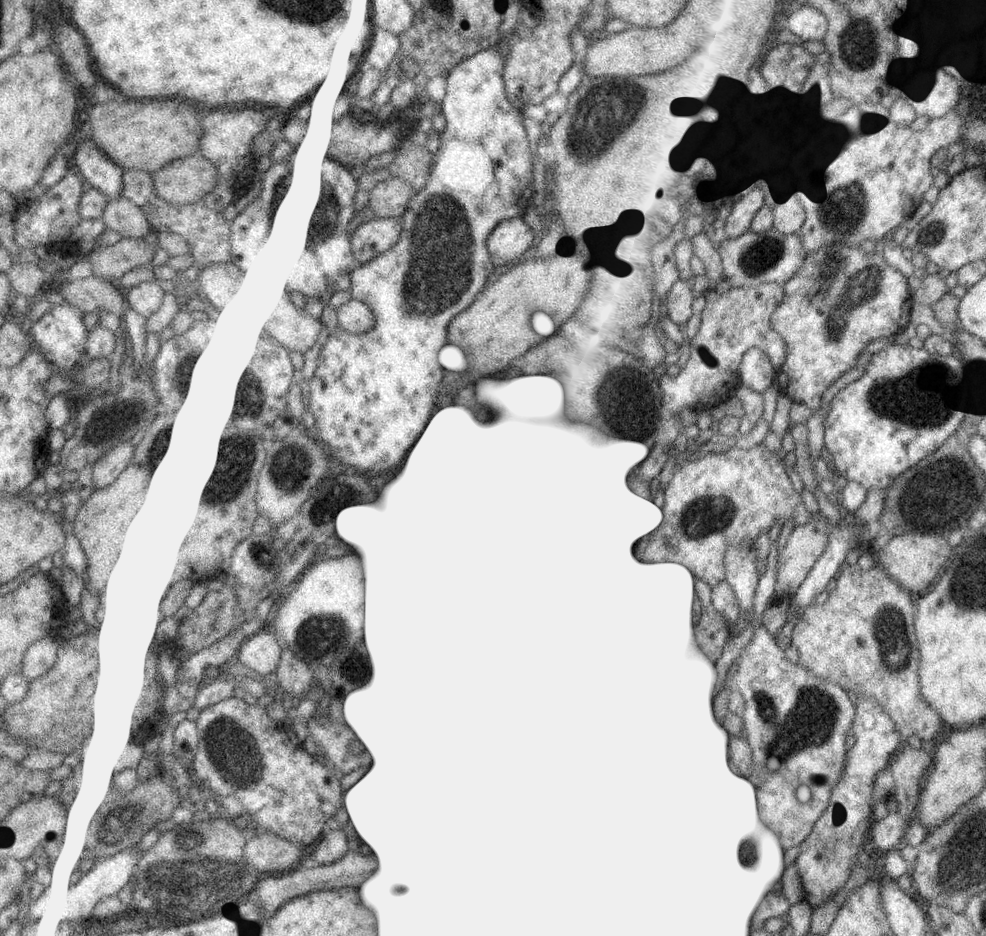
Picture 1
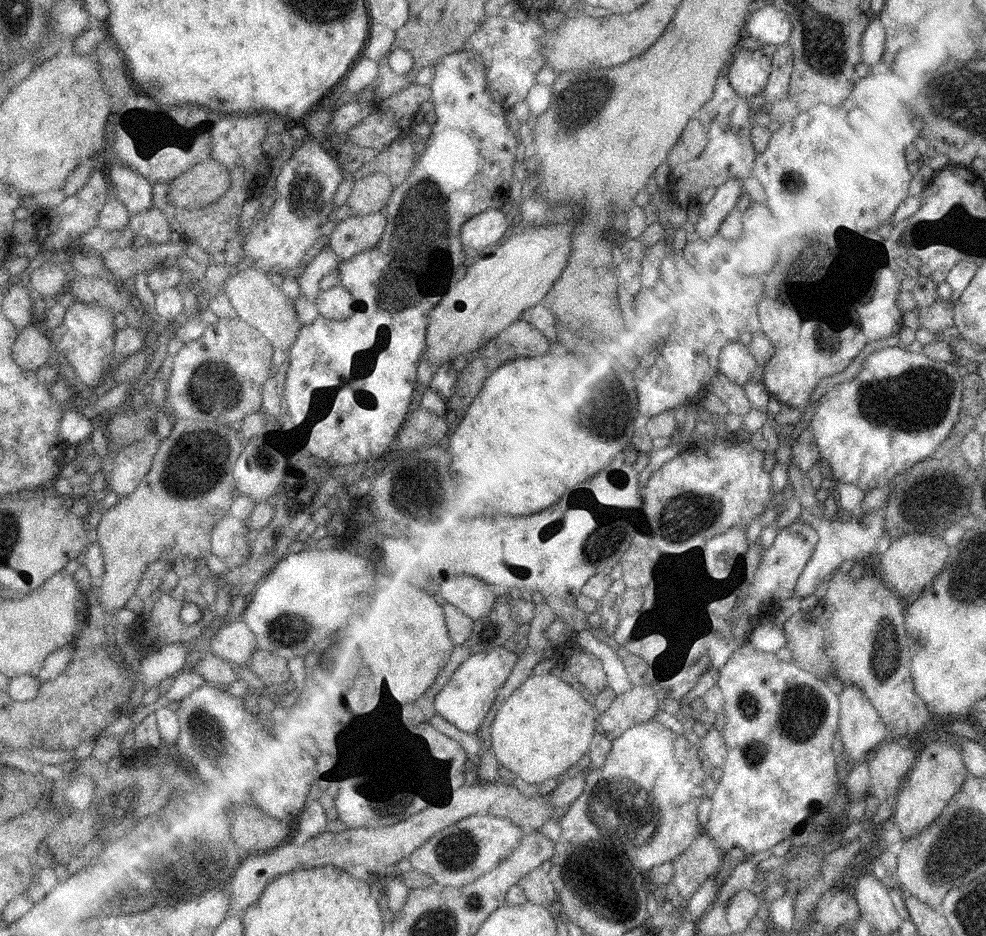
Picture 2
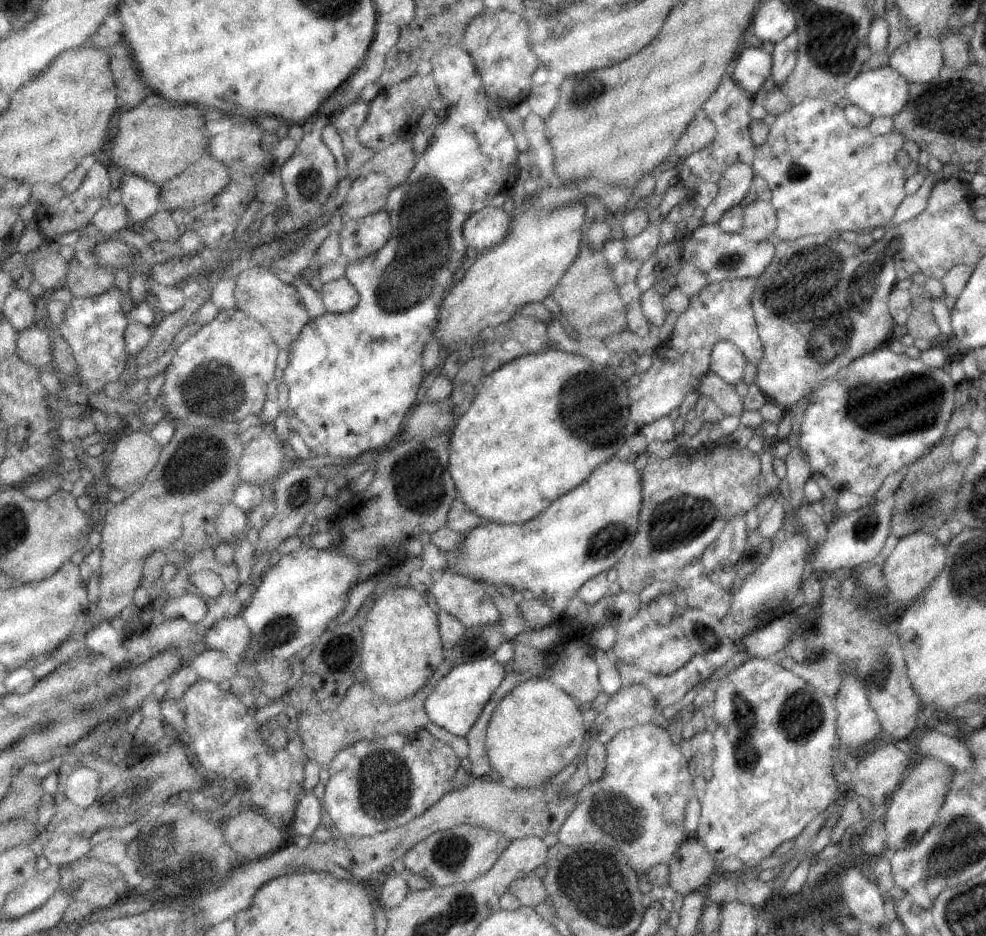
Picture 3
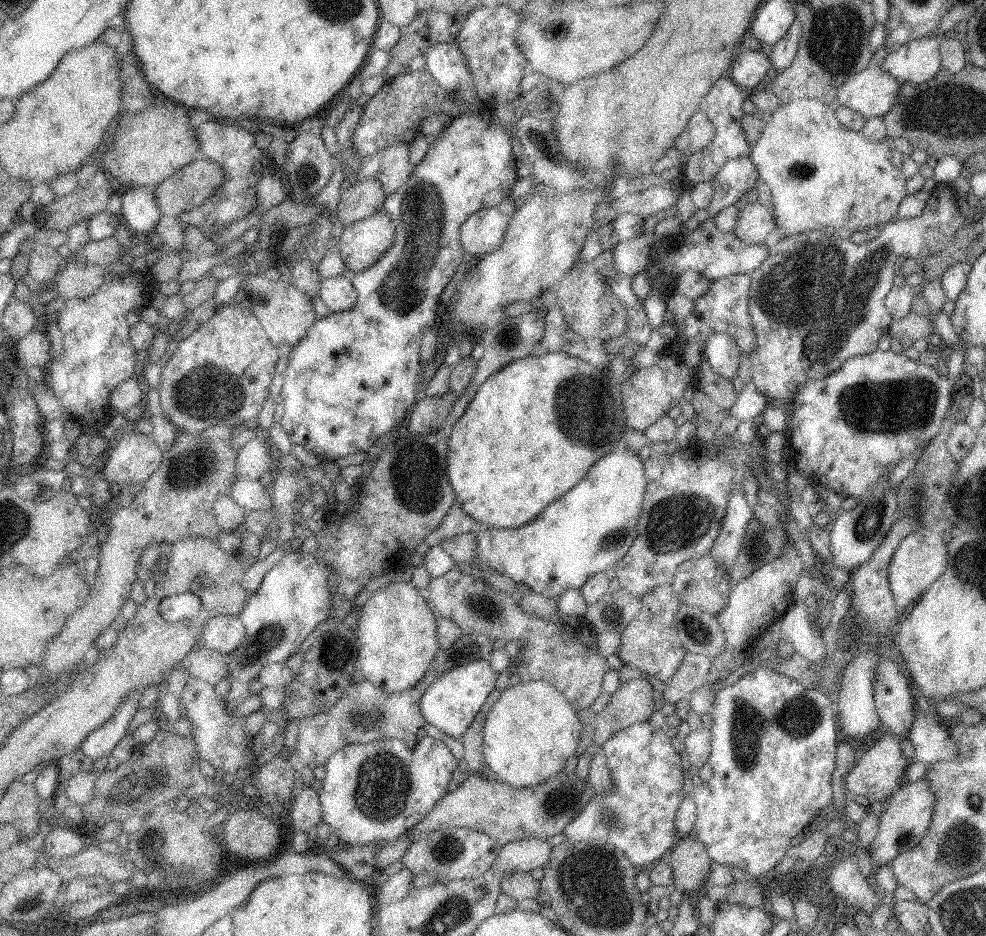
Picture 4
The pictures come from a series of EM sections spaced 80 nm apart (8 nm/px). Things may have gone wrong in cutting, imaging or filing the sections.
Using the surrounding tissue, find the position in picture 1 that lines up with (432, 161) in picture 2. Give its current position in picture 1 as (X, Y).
(445, 170)

